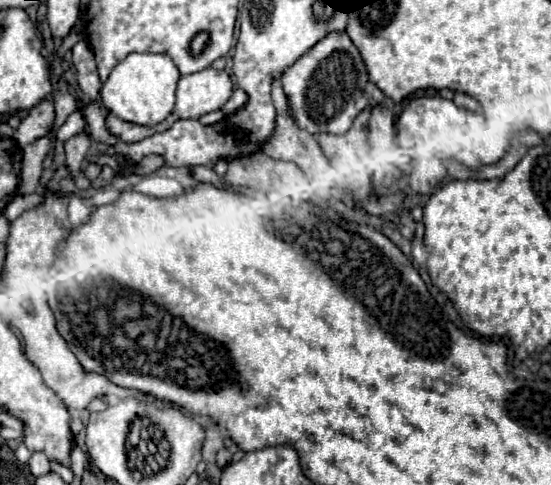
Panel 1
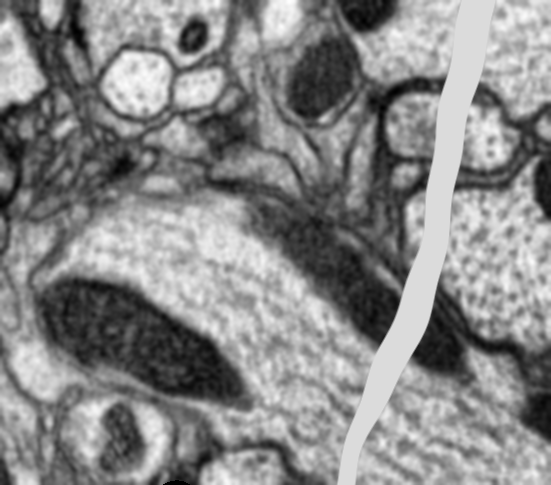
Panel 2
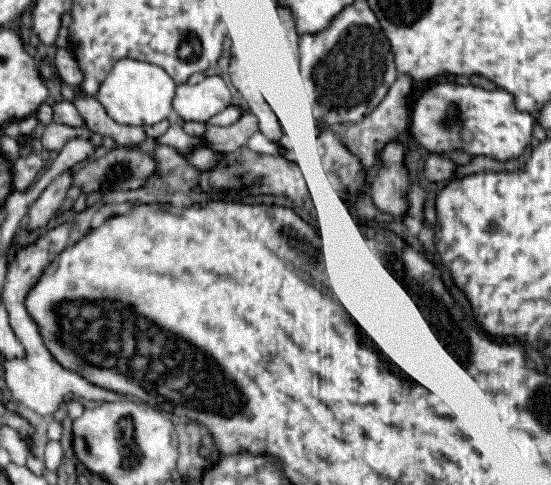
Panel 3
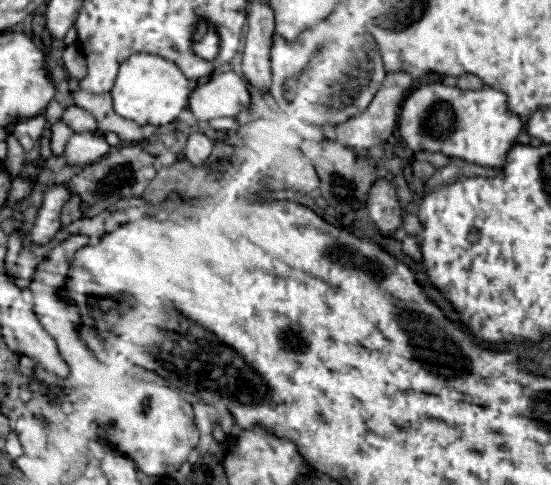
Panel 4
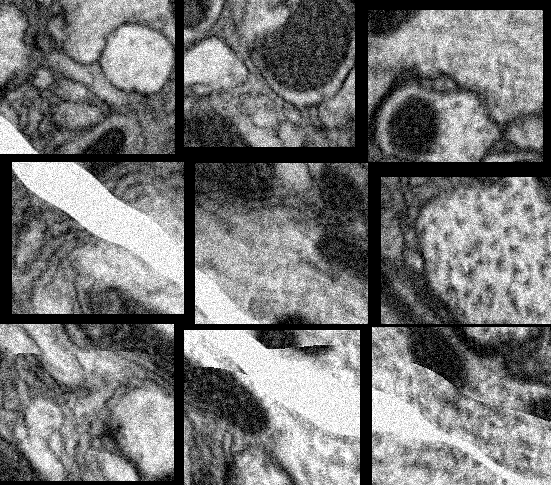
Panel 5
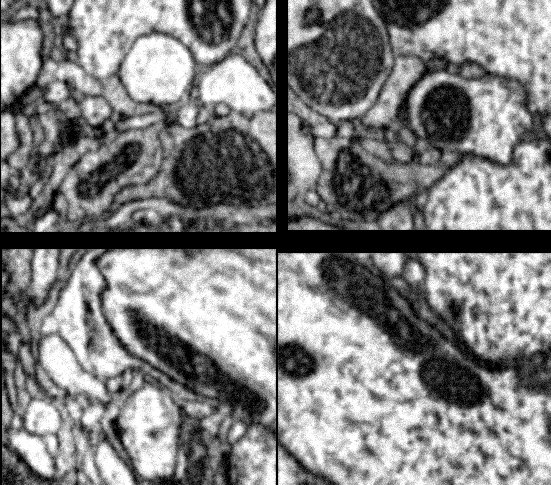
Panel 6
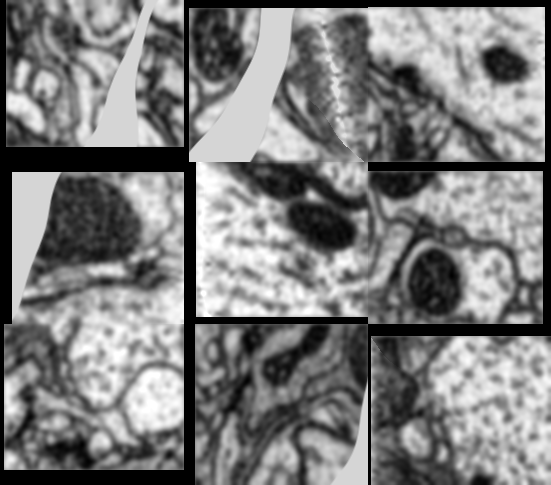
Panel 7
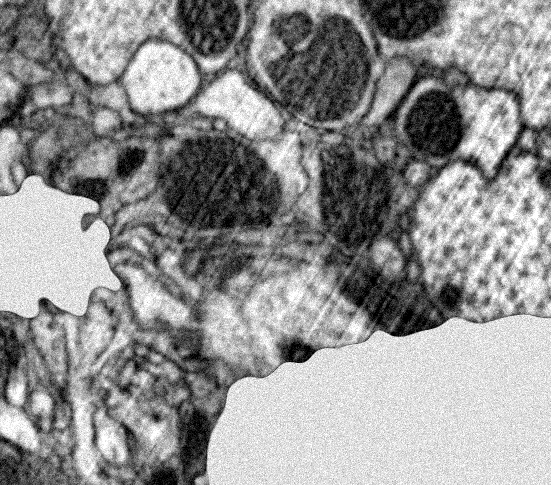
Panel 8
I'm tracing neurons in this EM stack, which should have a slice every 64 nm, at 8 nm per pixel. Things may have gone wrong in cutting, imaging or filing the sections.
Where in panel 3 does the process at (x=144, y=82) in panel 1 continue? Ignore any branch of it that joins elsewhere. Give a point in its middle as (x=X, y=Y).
(x=138, y=93)

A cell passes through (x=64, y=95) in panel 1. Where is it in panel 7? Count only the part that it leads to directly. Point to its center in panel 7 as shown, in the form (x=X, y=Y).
(x=101, y=443)

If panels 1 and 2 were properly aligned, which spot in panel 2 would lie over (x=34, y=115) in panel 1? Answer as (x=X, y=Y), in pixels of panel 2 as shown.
(x=31, y=111)

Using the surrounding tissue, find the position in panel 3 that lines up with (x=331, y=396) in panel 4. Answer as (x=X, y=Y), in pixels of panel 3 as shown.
(x=312, y=410)

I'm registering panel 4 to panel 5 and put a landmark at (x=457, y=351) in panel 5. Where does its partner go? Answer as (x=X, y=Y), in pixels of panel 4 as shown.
(x=468, y=352)

